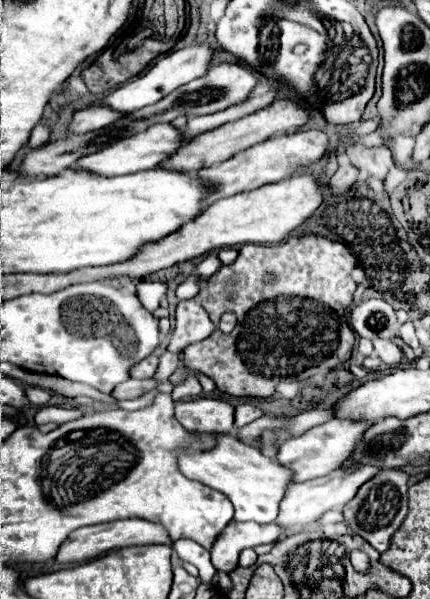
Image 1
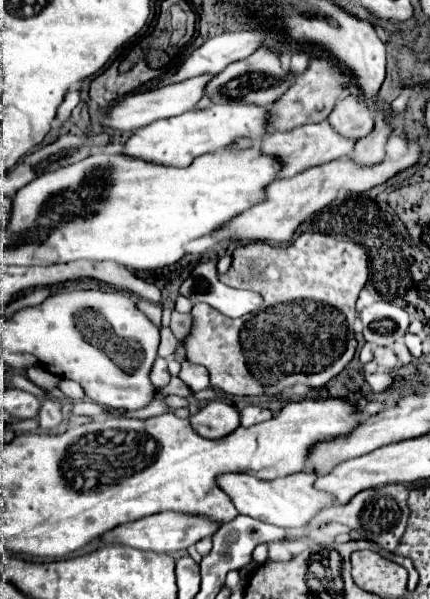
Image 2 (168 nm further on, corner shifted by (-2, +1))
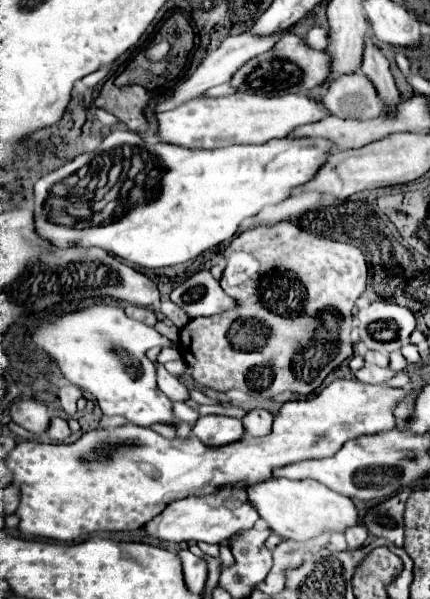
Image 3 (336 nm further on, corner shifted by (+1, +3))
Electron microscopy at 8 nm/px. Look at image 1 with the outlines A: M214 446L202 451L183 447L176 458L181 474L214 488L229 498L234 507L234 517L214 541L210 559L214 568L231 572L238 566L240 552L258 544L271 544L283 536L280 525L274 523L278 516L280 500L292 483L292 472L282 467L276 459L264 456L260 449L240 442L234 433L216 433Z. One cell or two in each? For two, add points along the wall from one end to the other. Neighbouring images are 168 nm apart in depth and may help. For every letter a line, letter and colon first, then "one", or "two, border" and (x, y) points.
A: two, border (232, 521), (252, 520), (258, 523), (273, 523)

